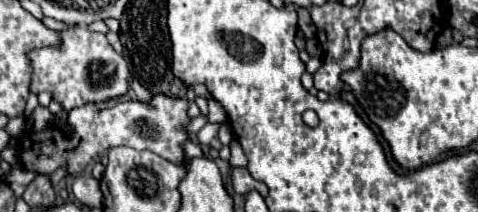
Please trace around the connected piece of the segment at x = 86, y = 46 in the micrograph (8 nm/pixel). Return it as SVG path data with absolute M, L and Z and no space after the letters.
M70 27L68 31L60 31L62 45L58 49L44 47L28 53L32 61L32 93L50 91L54 99L58 99L64 111L80 107L88 101L104 101L112 97L120 97L128 91L128 65L122 55L118 55L112 45L106 41L106 35L92 33L86 27Z

